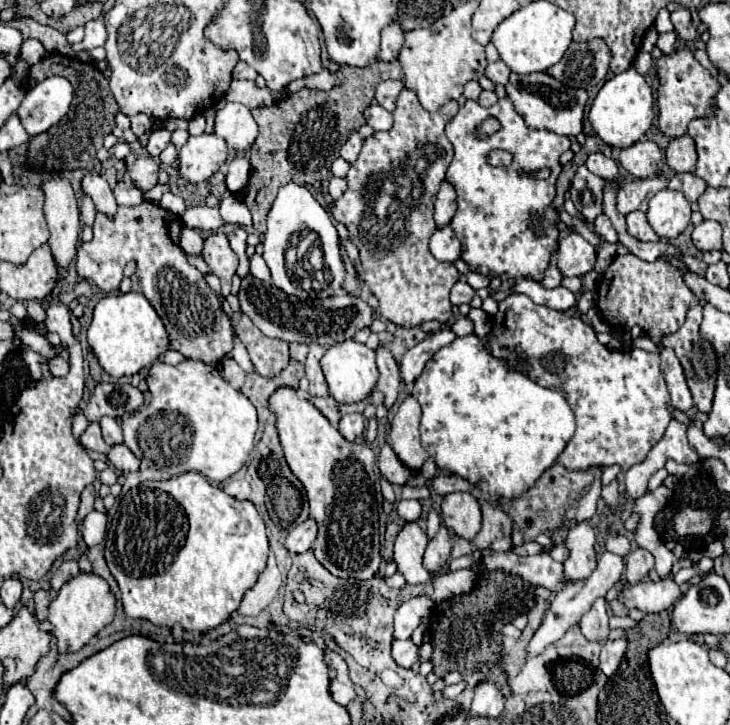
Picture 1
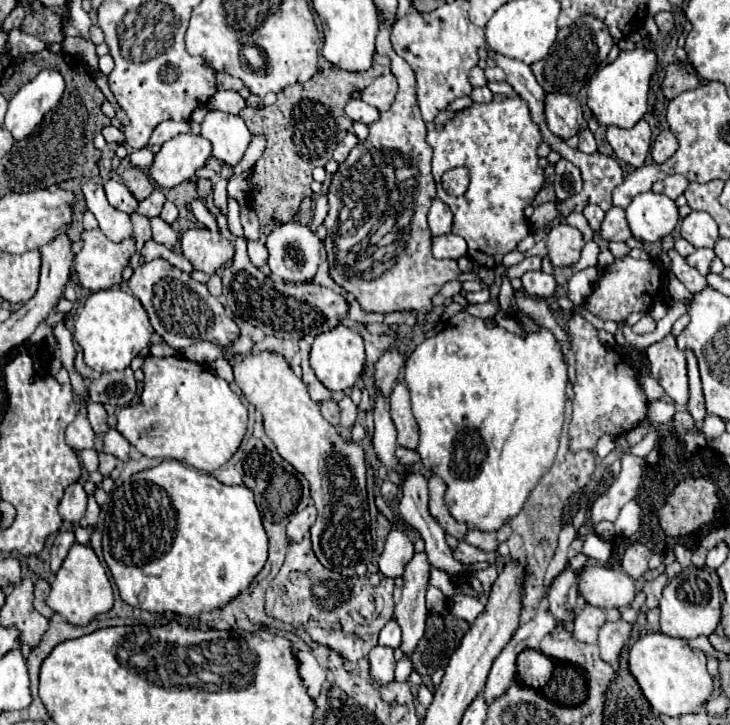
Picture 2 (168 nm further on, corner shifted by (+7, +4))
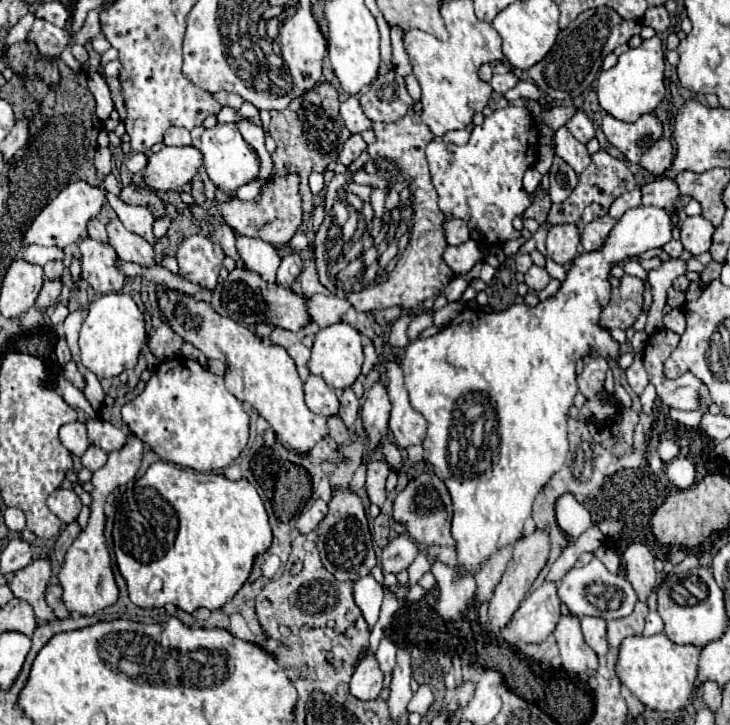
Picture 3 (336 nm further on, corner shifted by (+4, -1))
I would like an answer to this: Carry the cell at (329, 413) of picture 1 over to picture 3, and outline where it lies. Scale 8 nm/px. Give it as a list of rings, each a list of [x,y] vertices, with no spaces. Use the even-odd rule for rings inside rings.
[[[331,416],[331,418],[327,420],[327,428],[329,428],[329,438],[331,438],[337,446],[343,446],[343,444],[351,438],[349,428],[343,424],[343,420],[339,420],[339,416]]]

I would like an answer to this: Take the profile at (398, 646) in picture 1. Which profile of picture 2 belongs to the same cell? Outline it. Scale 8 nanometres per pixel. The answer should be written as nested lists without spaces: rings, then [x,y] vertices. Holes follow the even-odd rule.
[[[376,645],[370,651],[370,673],[378,683],[390,683],[394,679],[394,669],[396,669],[396,659],[394,659],[394,649],[392,647],[380,647]]]

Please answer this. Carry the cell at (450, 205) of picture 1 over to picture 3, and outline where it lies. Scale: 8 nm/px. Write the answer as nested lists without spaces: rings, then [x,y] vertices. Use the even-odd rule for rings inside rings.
[[[449,216],[445,222],[445,234],[447,234],[447,244],[459,246],[469,240],[469,226],[463,220]]]

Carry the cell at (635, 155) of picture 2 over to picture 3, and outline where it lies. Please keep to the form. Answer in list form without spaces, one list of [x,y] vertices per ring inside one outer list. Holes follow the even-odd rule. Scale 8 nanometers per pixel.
[[[605,112],[601,128],[607,140],[619,148],[631,164],[637,164],[641,156],[663,136],[663,124],[655,114],[643,114],[639,120],[627,124]]]

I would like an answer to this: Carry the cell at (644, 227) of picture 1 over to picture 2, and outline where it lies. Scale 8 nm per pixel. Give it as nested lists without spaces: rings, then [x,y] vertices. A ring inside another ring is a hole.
[[[612,207],[600,229],[602,239],[606,241],[628,241],[632,237],[632,231],[628,231],[628,221],[626,221],[626,209],[622,207]]]

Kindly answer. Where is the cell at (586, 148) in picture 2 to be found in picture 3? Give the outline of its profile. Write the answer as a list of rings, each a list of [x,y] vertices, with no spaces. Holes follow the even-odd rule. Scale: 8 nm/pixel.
[[[577,112],[571,120],[567,120],[565,128],[583,144],[587,144],[593,136],[595,136],[595,128],[593,128],[593,122],[583,114],[583,112]]]

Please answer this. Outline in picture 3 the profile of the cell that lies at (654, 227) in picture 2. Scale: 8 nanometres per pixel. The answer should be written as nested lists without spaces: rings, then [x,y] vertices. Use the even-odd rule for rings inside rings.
[[[637,206],[637,208],[631,208],[631,210],[627,210],[617,220],[615,228],[611,230],[611,236],[607,236],[607,240],[603,242],[603,248],[599,248],[595,252],[579,254],[571,262],[571,268],[567,270],[567,276],[561,282],[561,288],[551,298],[539,302],[537,306],[529,306],[529,308],[525,308],[525,304],[513,304],[507,310],[501,310],[499,314],[497,312],[483,312],[483,310],[463,310],[443,330],[439,330],[437,334],[425,338],[425,340],[415,340],[415,342],[407,344],[405,358],[401,362],[403,374],[405,374],[405,388],[409,392],[409,398],[411,398],[411,404],[415,406],[415,410],[419,410],[425,416],[425,420],[427,420],[427,438],[423,440],[423,448],[425,448],[425,458],[423,460],[445,482],[445,486],[449,488],[449,494],[453,498],[453,528],[451,528],[451,536],[457,542],[457,562],[459,562],[457,564],[457,570],[459,570],[457,578],[463,576],[463,574],[471,574],[473,576],[491,554],[495,554],[503,546],[515,544],[521,538],[523,524],[531,516],[531,506],[533,506],[535,496],[549,482],[549,478],[565,464],[565,458],[567,458],[567,452],[569,452],[567,450],[567,414],[569,414],[569,408],[573,404],[575,394],[579,392],[577,390],[577,380],[575,380],[577,362],[583,360],[585,356],[589,356],[591,352],[595,352],[597,356],[601,356],[605,360],[613,360],[613,362],[619,360],[619,344],[611,338],[611,332],[599,324],[601,312],[607,306],[607,300],[611,296],[611,284],[609,284],[611,266],[621,264],[621,262],[625,262],[629,258],[637,258],[639,254],[643,254],[647,250],[661,248],[669,240],[671,240],[671,214],[667,210],[655,208],[655,206]],[[471,408],[479,410],[481,414],[479,416],[471,414]],[[467,410],[471,414],[471,424],[463,424]]]

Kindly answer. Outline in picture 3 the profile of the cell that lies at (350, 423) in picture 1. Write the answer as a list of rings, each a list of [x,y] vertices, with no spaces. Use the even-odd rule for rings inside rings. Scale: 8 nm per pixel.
[[[345,388],[343,390],[343,396],[339,400],[341,400],[339,416],[347,424],[347,428],[351,428],[353,422],[355,422],[355,418],[359,416],[359,398],[353,394],[351,388]]]

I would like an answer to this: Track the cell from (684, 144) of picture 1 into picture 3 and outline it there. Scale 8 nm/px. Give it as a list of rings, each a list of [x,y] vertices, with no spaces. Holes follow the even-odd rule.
[[[661,138],[659,142],[655,142],[641,158],[641,168],[645,168],[649,174],[653,176],[661,176],[663,172],[667,172],[667,168],[671,168],[673,164],[673,146],[667,138]]]

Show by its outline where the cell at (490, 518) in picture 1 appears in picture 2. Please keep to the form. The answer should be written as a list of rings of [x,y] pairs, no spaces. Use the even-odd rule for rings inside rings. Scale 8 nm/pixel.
[[[502,527],[498,531],[492,531],[492,533],[486,533],[486,531],[476,531],[476,529],[470,529],[464,537],[464,541],[468,545],[474,545],[478,549],[484,549],[484,551],[494,551],[502,541],[506,541],[508,537],[512,535],[512,529],[510,527]]]

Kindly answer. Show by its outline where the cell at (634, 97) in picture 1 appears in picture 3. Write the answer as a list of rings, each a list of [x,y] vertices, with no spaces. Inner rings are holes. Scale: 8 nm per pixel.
[[[659,36],[643,40],[639,48],[629,48],[625,54],[619,56],[617,64],[609,70],[603,70],[597,82],[597,96],[601,108],[617,120],[635,122],[639,116],[653,112],[665,96],[665,54]]]

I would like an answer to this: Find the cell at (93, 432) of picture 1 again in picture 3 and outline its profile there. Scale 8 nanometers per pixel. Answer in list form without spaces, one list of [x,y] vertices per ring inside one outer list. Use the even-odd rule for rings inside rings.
[[[71,422],[71,424],[63,424],[59,430],[59,440],[63,442],[63,446],[77,458],[81,458],[89,446],[87,440],[87,428],[83,422]]]

